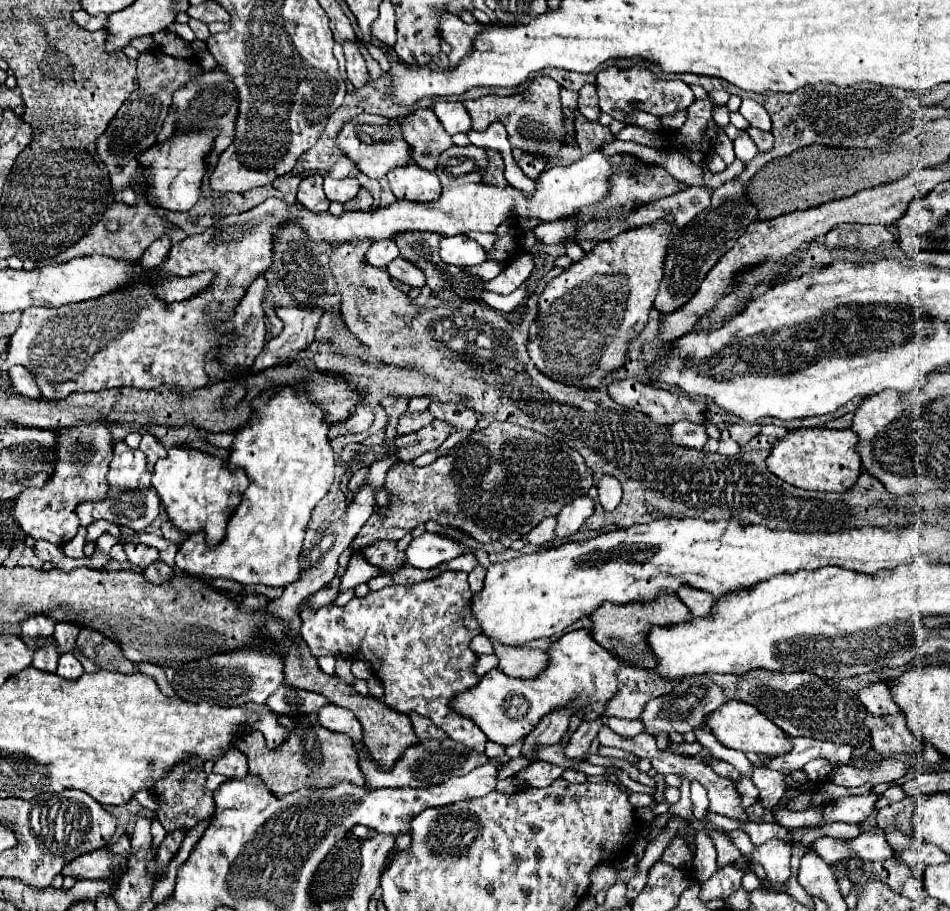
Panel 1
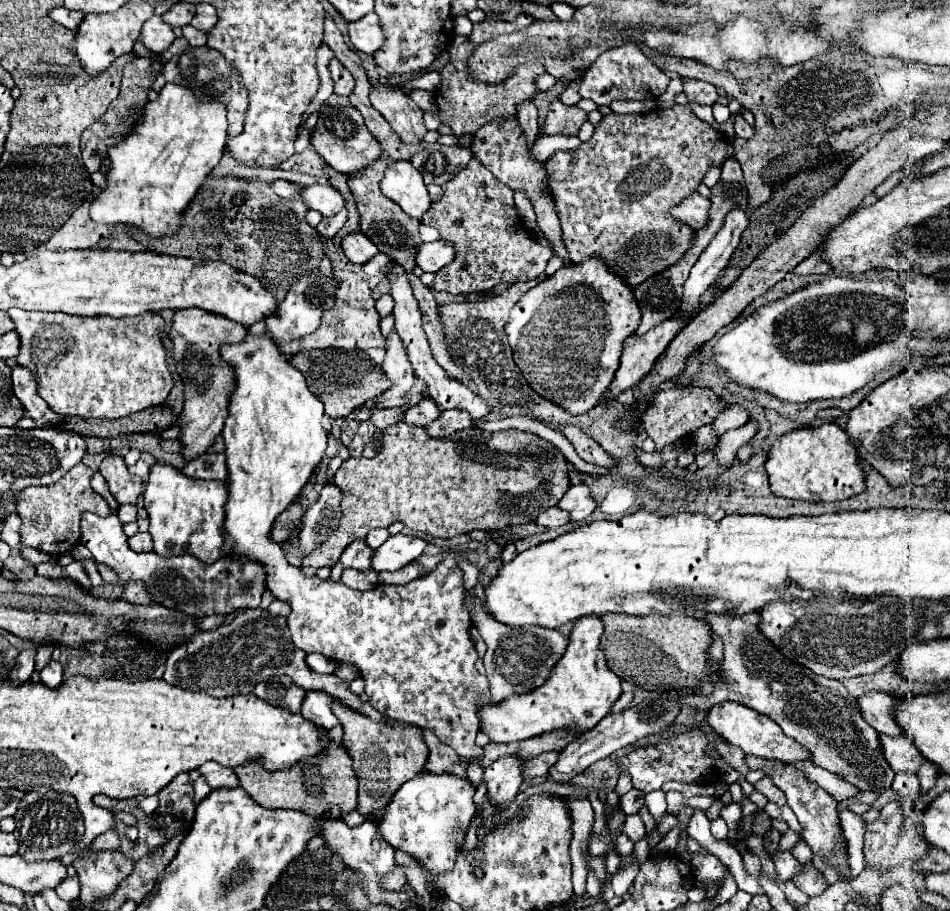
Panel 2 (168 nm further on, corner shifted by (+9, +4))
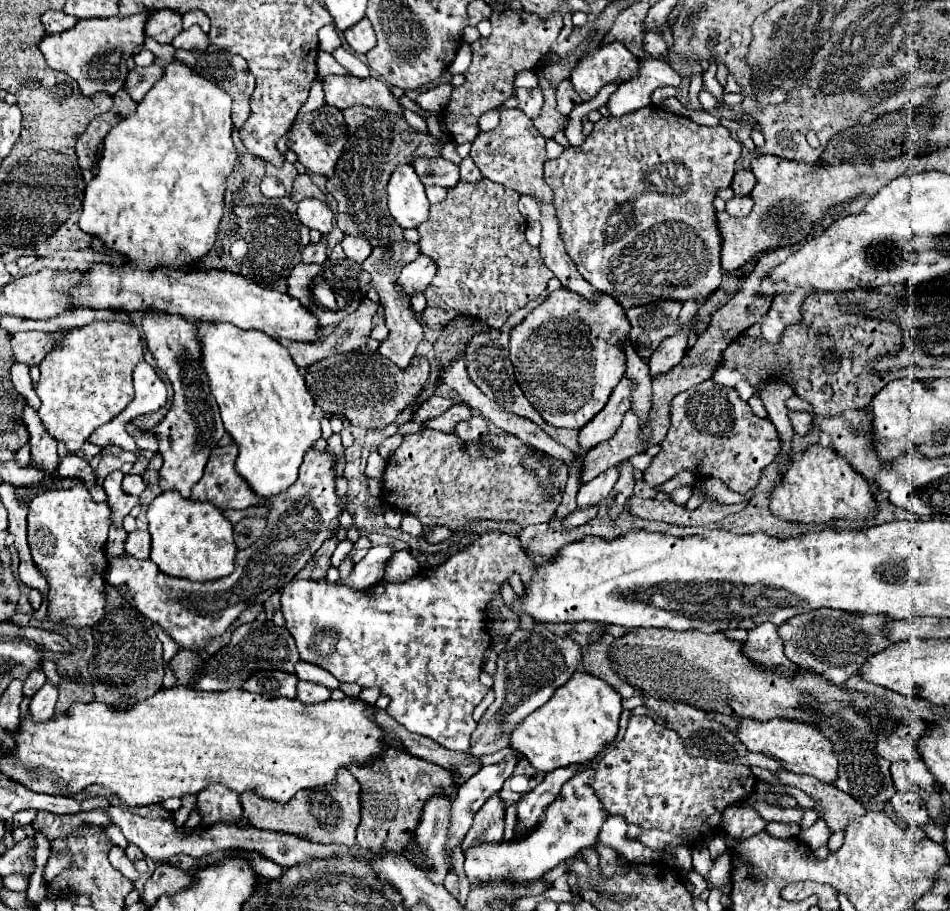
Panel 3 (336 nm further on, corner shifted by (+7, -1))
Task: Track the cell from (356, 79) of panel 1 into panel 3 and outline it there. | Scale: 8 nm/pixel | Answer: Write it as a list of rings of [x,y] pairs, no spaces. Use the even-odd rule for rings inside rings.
[[[328,76],[322,80],[322,88],[324,88],[324,94],[326,94],[326,102],[330,106],[336,106],[340,110],[346,110],[346,108],[352,108],[352,106],[370,106],[370,108],[382,108],[382,110],[390,110],[390,112],[396,112],[396,114],[402,114],[400,112],[400,102],[392,96],[390,88],[380,82],[378,78],[356,78],[356,76]]]

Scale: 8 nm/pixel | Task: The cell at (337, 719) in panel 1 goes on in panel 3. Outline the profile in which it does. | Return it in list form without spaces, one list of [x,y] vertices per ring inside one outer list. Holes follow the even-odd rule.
[[[298,680],[298,700],[304,704],[318,704],[326,702],[330,698],[330,690],[316,682],[304,682]]]

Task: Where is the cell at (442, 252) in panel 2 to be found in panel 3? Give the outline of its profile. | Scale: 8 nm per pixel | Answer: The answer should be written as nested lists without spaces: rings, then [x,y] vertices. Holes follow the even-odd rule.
[[[420,254],[414,262],[404,266],[404,270],[400,272],[400,278],[396,280],[396,284],[404,290],[404,294],[414,296],[414,294],[424,292],[434,276],[436,276],[434,262],[428,256]]]

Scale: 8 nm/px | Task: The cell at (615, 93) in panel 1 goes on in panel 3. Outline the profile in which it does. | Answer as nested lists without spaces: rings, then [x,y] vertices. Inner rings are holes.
[[[620,42],[590,50],[572,70],[570,82],[582,100],[590,100],[610,82],[626,82],[638,74],[638,58]]]

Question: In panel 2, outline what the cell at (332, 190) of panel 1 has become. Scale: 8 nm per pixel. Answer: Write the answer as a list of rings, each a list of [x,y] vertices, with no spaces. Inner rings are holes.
[[[320,183],[306,187],[304,201],[308,209],[320,211],[324,217],[332,217],[344,207],[342,193],[332,185],[320,185]]]

